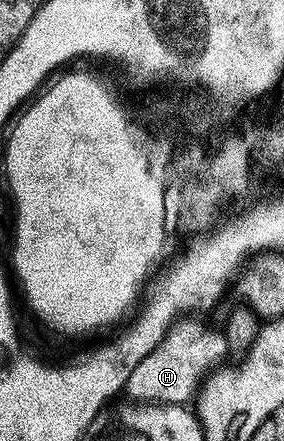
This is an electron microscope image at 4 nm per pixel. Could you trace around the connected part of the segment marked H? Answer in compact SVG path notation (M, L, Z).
M185 323L172 327L165 341L150 356L143 358L143 362L139 362L125 387L130 401L189 406L198 399L203 381L222 363L220 360L227 356L227 352L220 335L212 336L201 324Z

